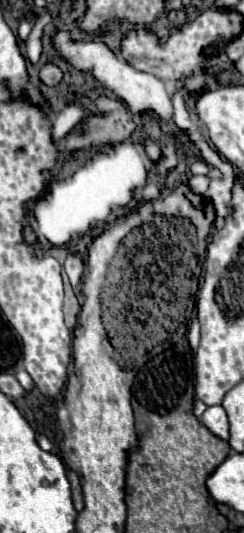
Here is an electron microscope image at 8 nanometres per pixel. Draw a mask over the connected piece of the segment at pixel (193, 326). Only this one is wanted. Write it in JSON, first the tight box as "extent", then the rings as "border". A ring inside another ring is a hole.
{"extent":[188,316,201,350],"border":[[[194,316],[188,330],[188,341],[192,350],[196,350],[199,346],[201,337],[200,330],[201,327],[198,318]]]}

